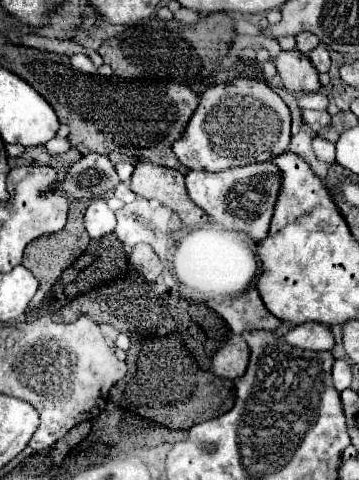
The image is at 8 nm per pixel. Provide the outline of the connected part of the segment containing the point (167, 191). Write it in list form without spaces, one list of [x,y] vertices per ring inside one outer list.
[[[138,162],[132,174],[130,190],[142,198],[162,202],[174,210],[186,226],[202,226],[208,222],[206,214],[190,202],[184,188],[184,176],[178,170],[156,166],[152,162]]]

